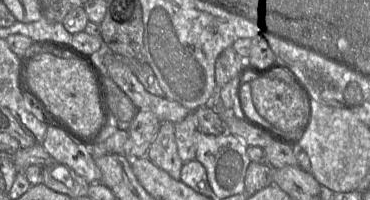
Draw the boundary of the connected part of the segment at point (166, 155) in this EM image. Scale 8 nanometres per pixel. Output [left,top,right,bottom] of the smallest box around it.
[147,121,184,179]

